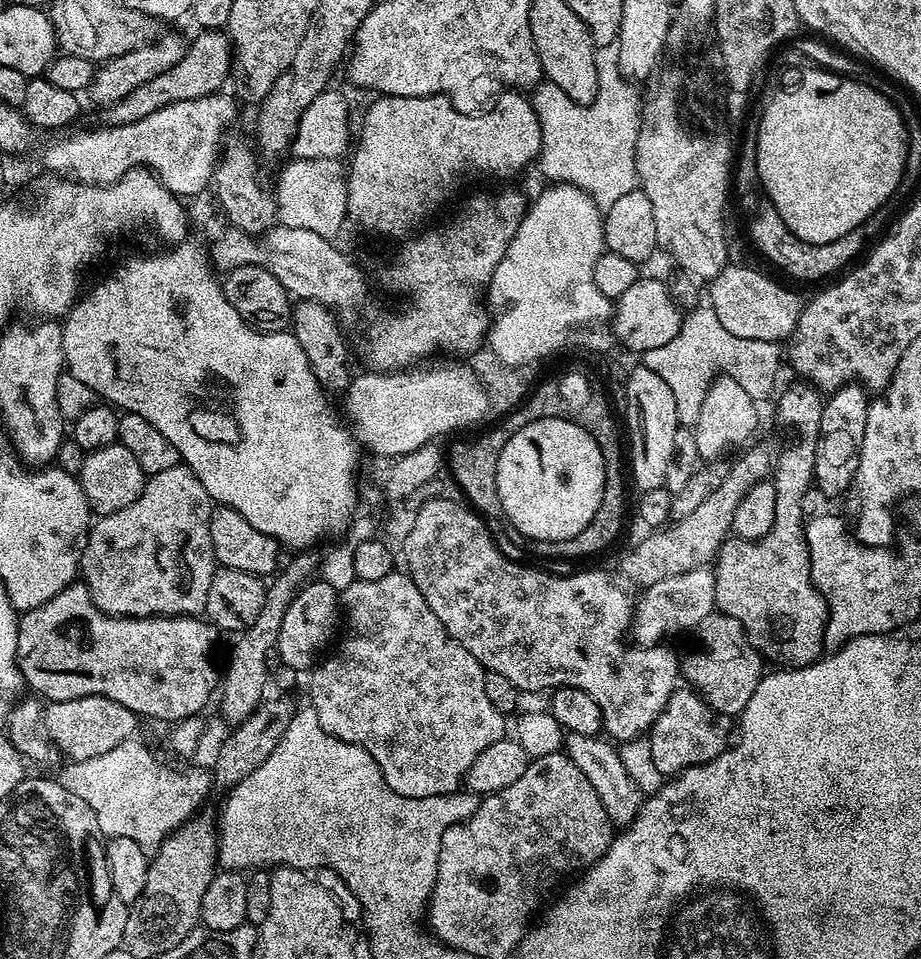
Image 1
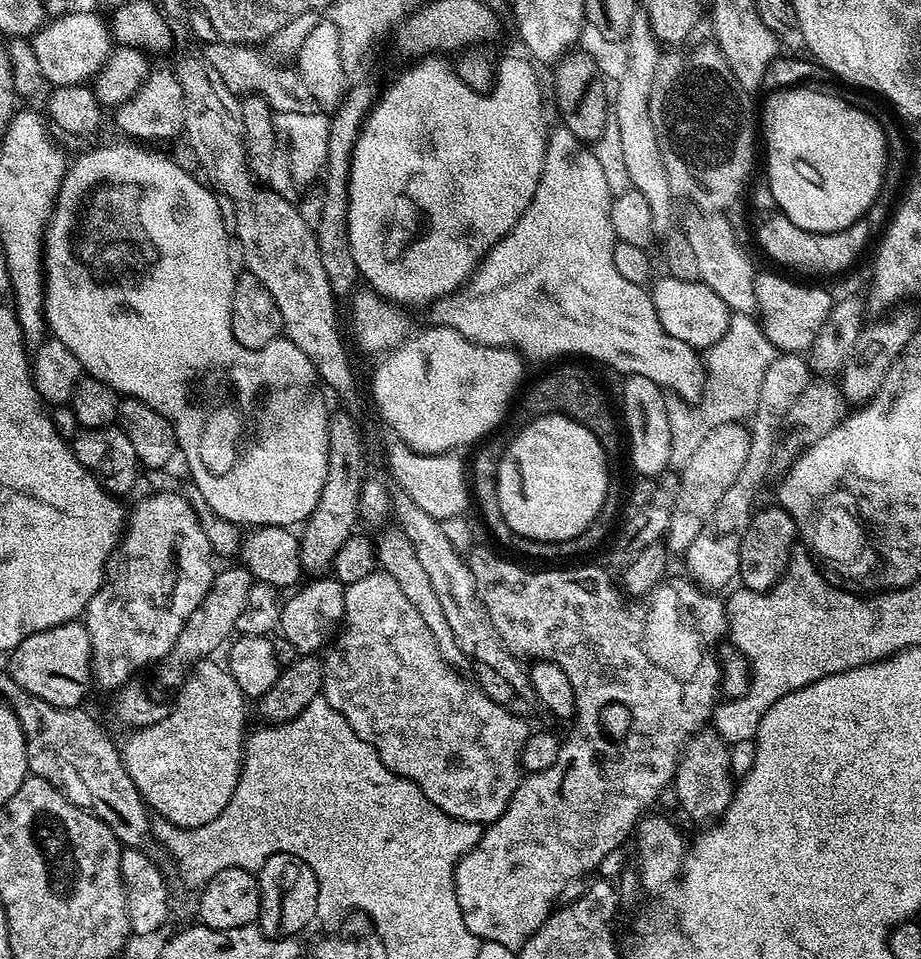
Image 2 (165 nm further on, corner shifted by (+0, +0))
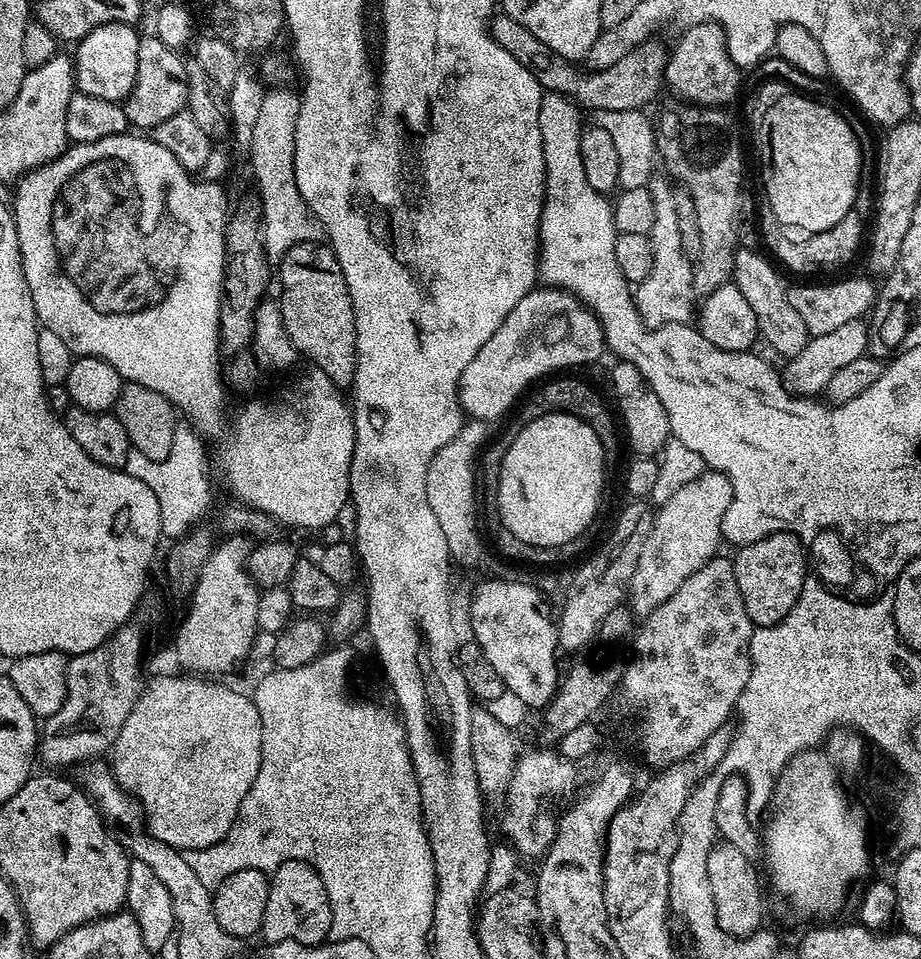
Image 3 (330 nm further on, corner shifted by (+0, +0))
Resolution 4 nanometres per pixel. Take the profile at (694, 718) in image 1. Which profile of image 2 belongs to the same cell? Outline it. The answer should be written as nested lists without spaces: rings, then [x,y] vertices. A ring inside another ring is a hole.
[[[701,730],[684,745],[680,761],[676,763],[674,789],[680,808],[699,826],[708,826],[732,804],[732,756],[729,745],[714,730]]]

